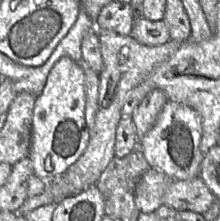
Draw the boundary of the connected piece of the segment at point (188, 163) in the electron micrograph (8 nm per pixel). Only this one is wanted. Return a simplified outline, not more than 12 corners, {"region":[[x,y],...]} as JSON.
{"region":[[167,101],[138,141],[172,180],[199,175],[201,118]]}

